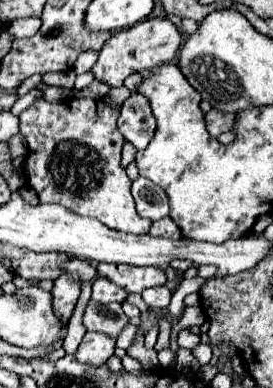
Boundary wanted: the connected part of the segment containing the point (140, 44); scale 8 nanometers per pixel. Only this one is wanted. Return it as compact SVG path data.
M149 17L129 29L113 33L113 37L105 43L105 47L99 53L97 63L93 65L93 75L111 87L121 87L121 83L143 69L155 69L163 63L171 63L183 45L181 31L167 19L167 17Z

